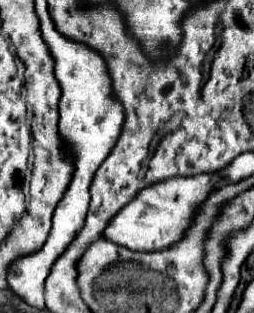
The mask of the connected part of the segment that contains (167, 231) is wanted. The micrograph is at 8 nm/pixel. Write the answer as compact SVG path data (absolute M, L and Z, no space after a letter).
M198 174L190 178L178 176L178 178L170 178L144 188L130 204L126 204L118 212L118 216L114 216L114 220L104 232L104 238L134 252L158 252L180 242L186 230L190 228L198 206L214 190L214 186L210 184L210 178L212 174Z

